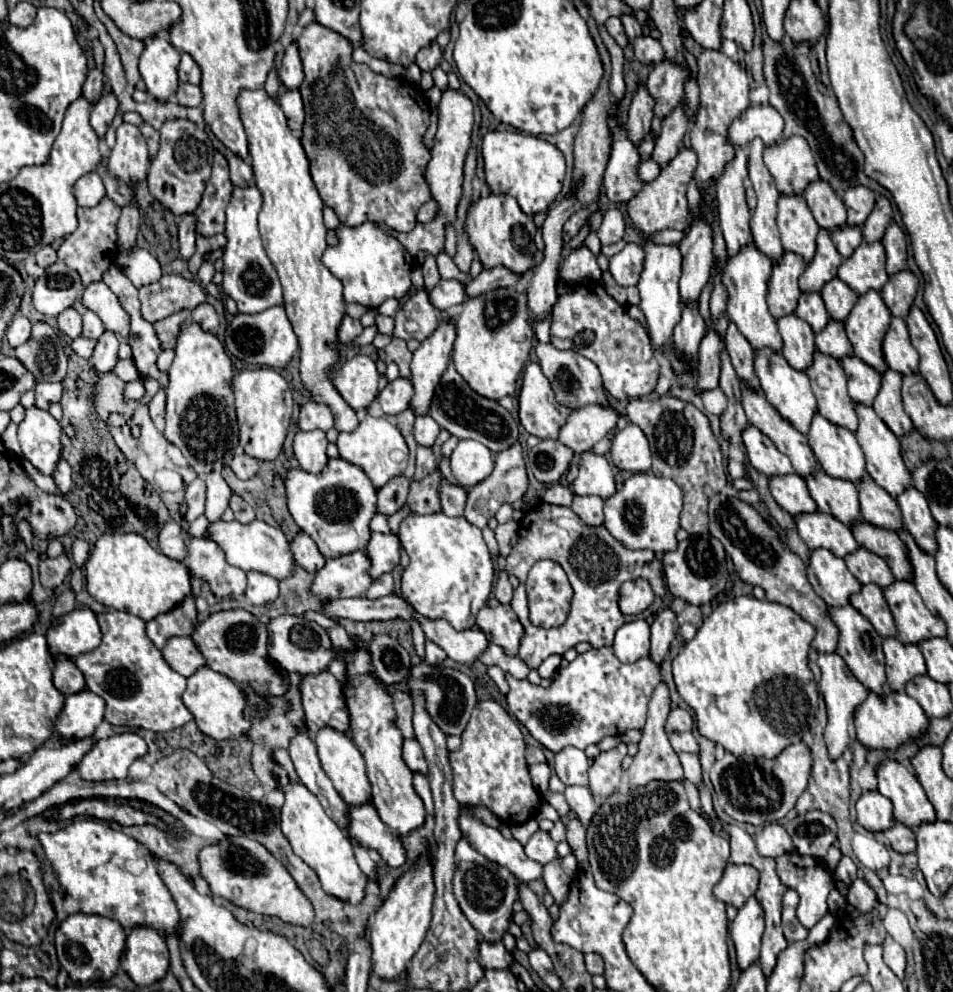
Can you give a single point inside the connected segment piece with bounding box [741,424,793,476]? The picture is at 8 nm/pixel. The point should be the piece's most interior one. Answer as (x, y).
(762, 453)

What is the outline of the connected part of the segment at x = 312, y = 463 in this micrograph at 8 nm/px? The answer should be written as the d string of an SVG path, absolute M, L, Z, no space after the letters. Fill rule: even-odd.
M311 430L311 432L297 432L293 440L293 452L299 462L299 466L305 472L321 472L327 464L327 438L323 430Z

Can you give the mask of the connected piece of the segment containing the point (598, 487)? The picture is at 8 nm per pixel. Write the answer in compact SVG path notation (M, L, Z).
M593 452L579 456L579 474L571 486L577 496L601 496L607 500L615 494L615 480L607 460Z

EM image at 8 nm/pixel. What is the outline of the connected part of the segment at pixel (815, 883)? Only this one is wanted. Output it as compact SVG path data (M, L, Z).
M795 852L783 854L777 858L777 874L781 878L781 882L785 884L785 888L791 888L799 894L799 906L797 906L797 918L799 922L809 930L813 928L825 914L827 914L827 896L829 892L835 888L833 876L825 870L825 866L811 858L811 856L801 856Z

